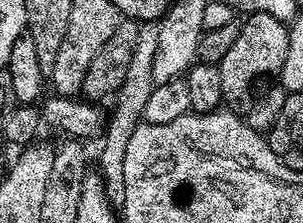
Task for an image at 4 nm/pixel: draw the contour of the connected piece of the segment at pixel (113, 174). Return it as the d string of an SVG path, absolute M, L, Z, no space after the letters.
M142 21L140 27L139 43L135 43L135 55L131 55L131 67L127 67L127 79L123 79L120 89L115 94L117 102L113 105L113 114L110 117L108 115L107 124L103 129L105 142L101 145L99 176L105 185L107 199L113 207L120 207L123 203L123 158L127 155L127 142L131 139L135 127L142 124L143 107L147 105L147 98L154 86L152 63L155 58L155 47L158 46L160 27L152 21Z

